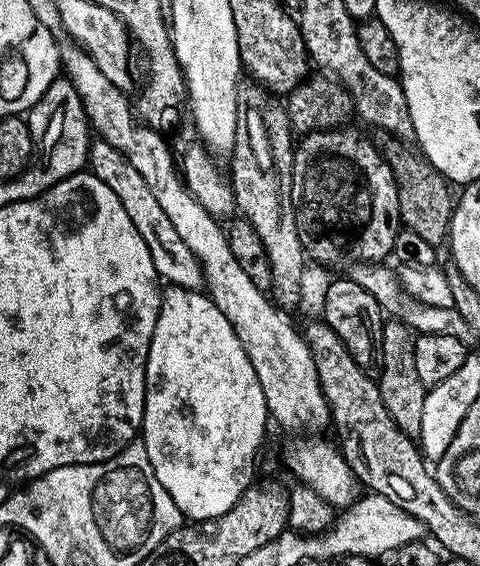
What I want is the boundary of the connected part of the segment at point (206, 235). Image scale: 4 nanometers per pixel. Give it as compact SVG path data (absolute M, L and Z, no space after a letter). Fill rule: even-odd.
M79 46L71 47L60 48L62 72L74 90L78 90L78 98L82 98L89 125L99 139L110 142L110 146L117 148L130 162L130 166L134 166L134 170L146 178L146 186L150 186L158 206L166 210L166 218L170 218L174 230L178 230L178 238L190 246L194 258L204 271L207 295L212 297L218 310L226 314L230 326L234 326L234 334L238 334L258 374L271 419L275 423L277 420L284 428L293 428L296 434L323 433L323 428L327 429L330 424L328 399L320 385L320 375L314 366L308 343L298 328L292 325L288 317L291 315L277 308L266 295L265 289L254 286L246 270L238 266L238 258L234 258L230 250L221 221L204 209L202 202L198 202L198 198L184 183L181 169L176 169L177 157L169 141L138 119L133 101L124 97L125 89L114 86L114 82L110 82L110 78L98 70L94 58L90 58Z

